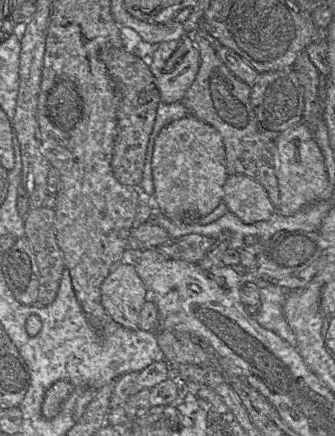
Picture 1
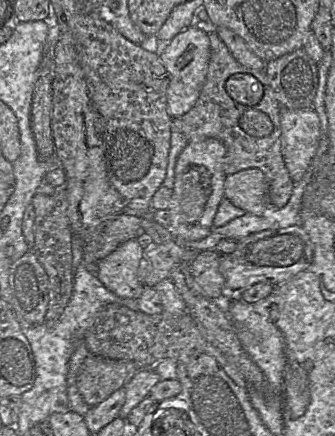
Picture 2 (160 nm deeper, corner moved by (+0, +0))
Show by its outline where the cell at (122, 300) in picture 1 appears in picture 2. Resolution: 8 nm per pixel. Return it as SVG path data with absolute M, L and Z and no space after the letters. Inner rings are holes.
M130 239L99 260L97 277L120 298L138 299L144 289L140 280L144 241Z

